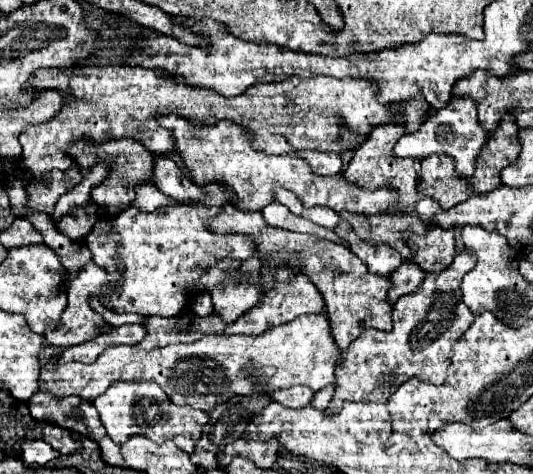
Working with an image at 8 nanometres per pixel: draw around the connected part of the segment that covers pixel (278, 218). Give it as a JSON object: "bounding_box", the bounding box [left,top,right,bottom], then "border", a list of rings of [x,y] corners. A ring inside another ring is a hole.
{"bounding_box":[261,202,349,248],"border":[[[271,202],[261,210],[264,220],[270,226],[275,226],[292,232],[302,232],[325,238],[325,240],[333,240],[337,244],[343,244],[349,248],[349,242],[345,242],[343,238],[339,238],[331,229],[323,228],[313,224],[311,220],[305,220],[301,216],[294,215],[286,206],[279,204],[279,202]]]}

